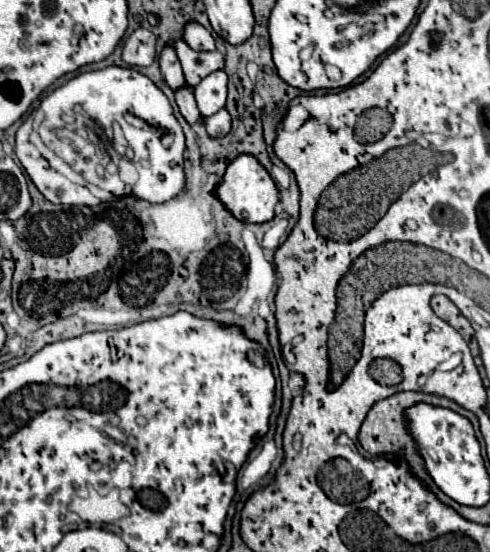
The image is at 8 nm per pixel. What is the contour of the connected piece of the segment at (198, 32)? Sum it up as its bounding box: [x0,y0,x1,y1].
[182,21,214,51]

